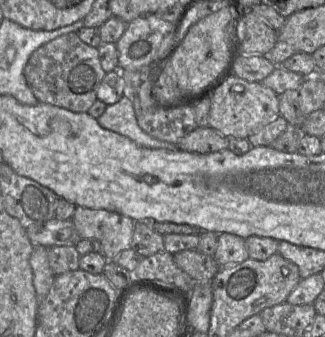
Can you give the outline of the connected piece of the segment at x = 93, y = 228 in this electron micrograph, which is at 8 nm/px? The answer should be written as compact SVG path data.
M76 206L72 222L81 239L98 240L102 254L114 261L120 252L130 249L136 221L112 211Z

